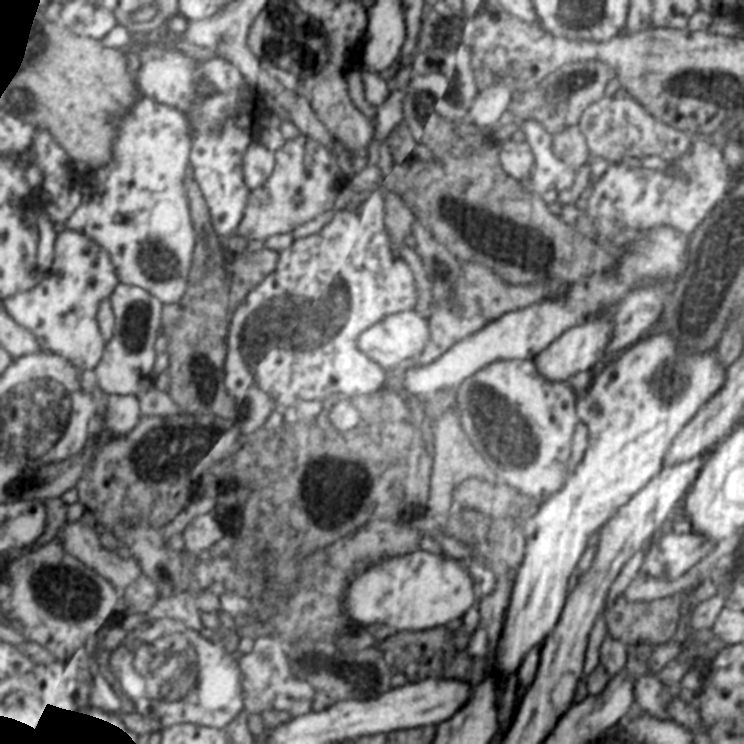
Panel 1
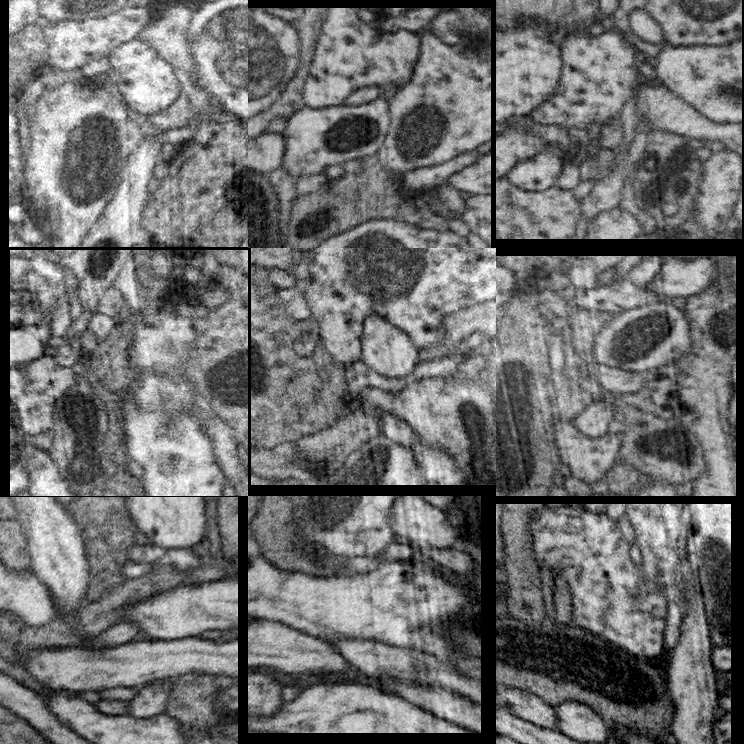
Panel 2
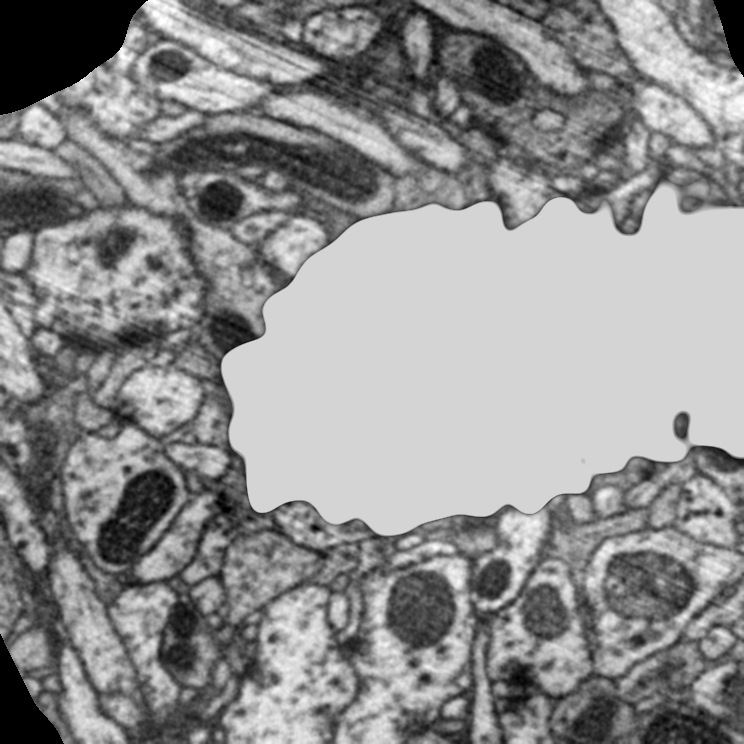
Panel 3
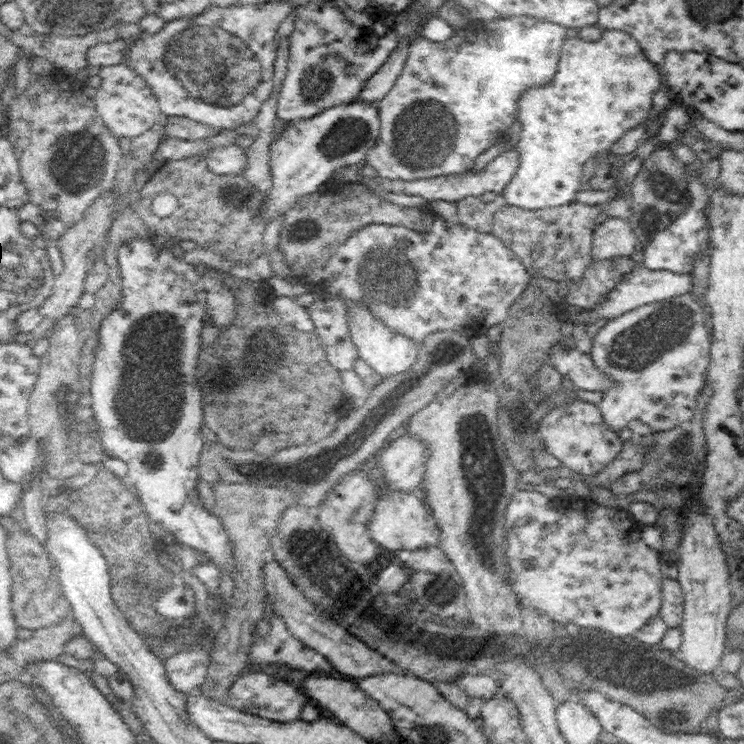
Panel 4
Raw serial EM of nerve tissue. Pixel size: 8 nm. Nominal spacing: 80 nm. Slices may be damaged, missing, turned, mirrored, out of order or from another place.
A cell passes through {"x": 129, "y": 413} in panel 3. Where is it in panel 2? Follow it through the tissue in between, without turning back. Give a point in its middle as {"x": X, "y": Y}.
{"x": 589, "y": 460}

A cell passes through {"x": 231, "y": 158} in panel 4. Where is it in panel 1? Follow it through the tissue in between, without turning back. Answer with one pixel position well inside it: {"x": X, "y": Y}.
{"x": 124, "y": 412}

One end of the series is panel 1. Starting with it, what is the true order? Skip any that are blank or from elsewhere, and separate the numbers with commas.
1, 2, 4, 3

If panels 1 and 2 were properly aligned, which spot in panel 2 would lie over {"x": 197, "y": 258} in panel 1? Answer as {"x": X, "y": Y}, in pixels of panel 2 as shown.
{"x": 429, "y": 167}

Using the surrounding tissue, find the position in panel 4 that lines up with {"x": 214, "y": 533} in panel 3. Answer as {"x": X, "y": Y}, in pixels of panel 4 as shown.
{"x": 582, "y": 290}

